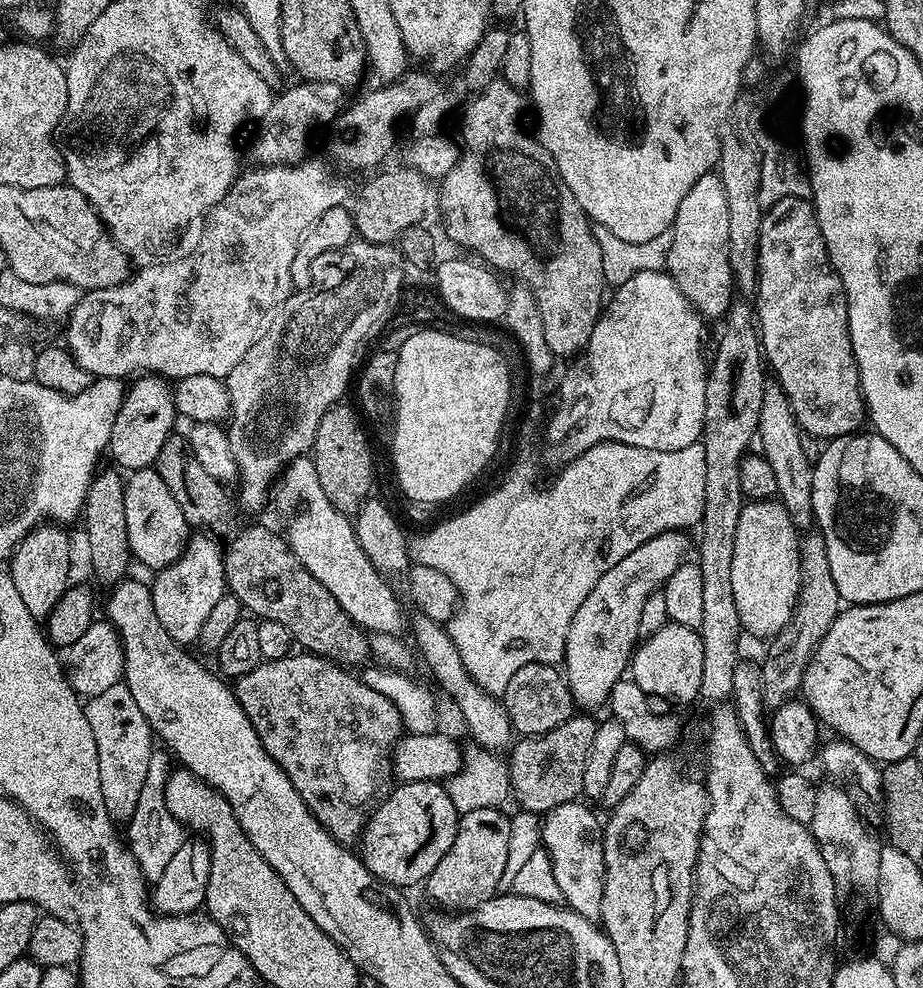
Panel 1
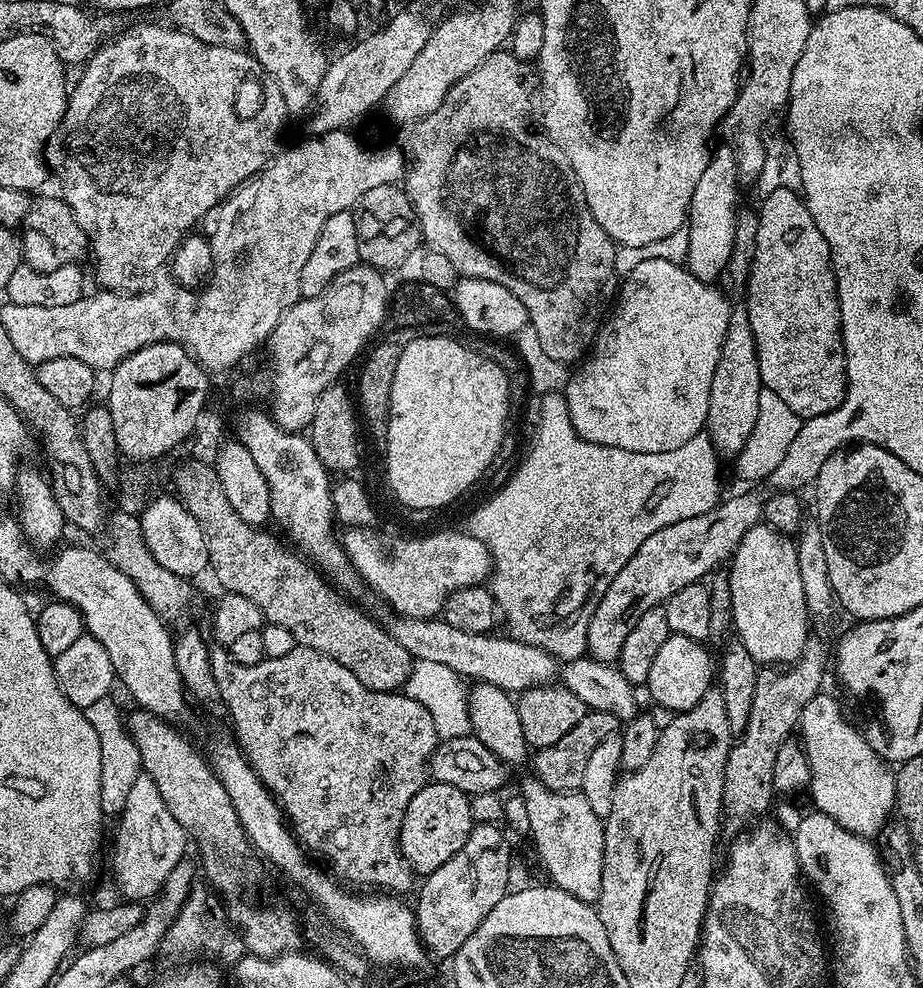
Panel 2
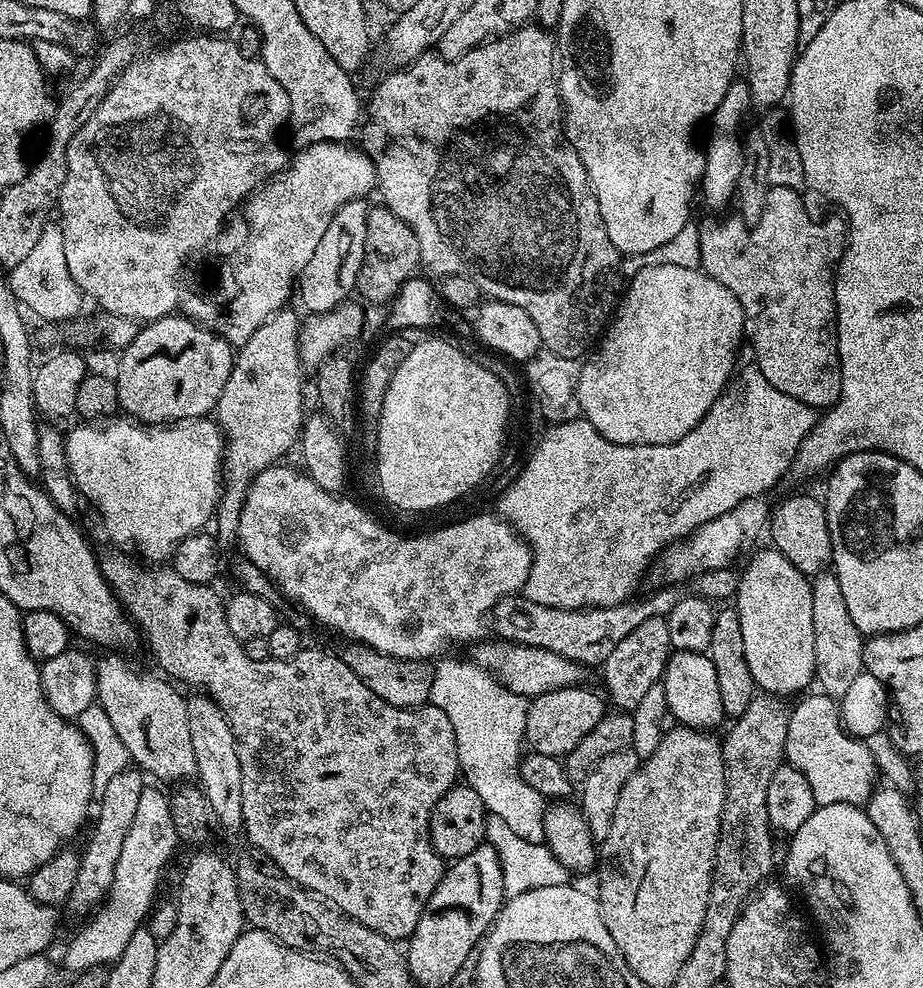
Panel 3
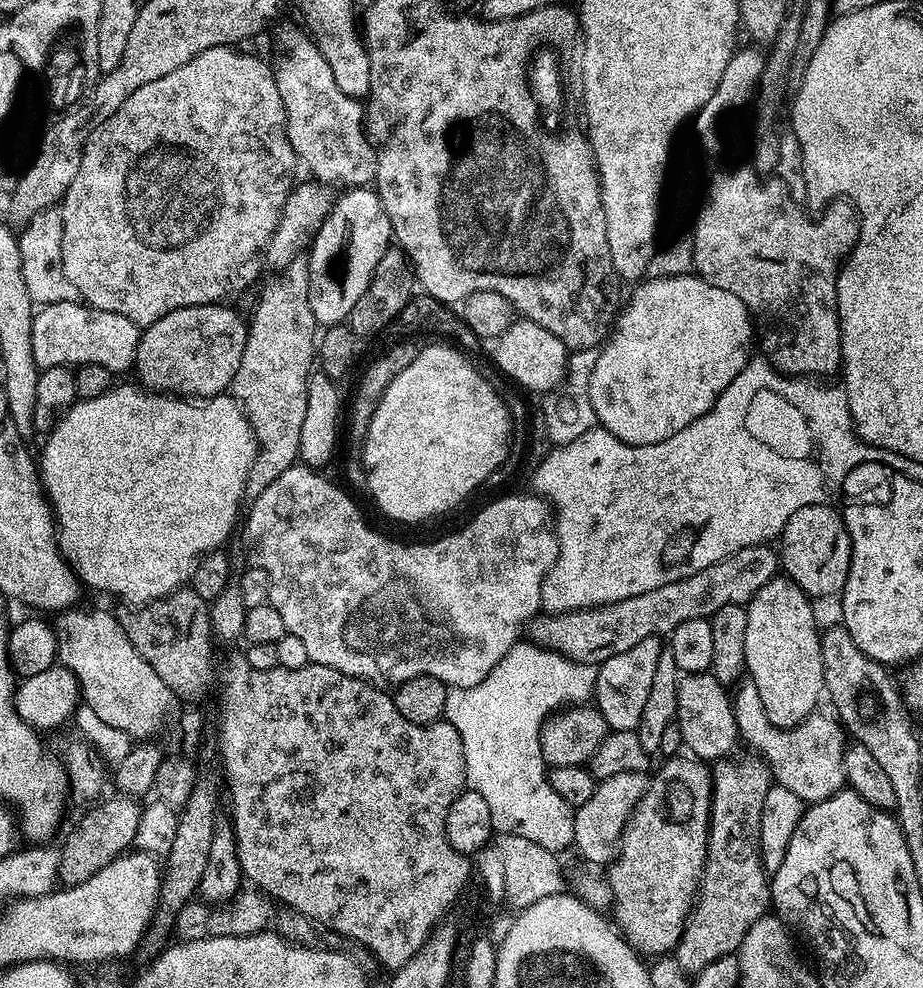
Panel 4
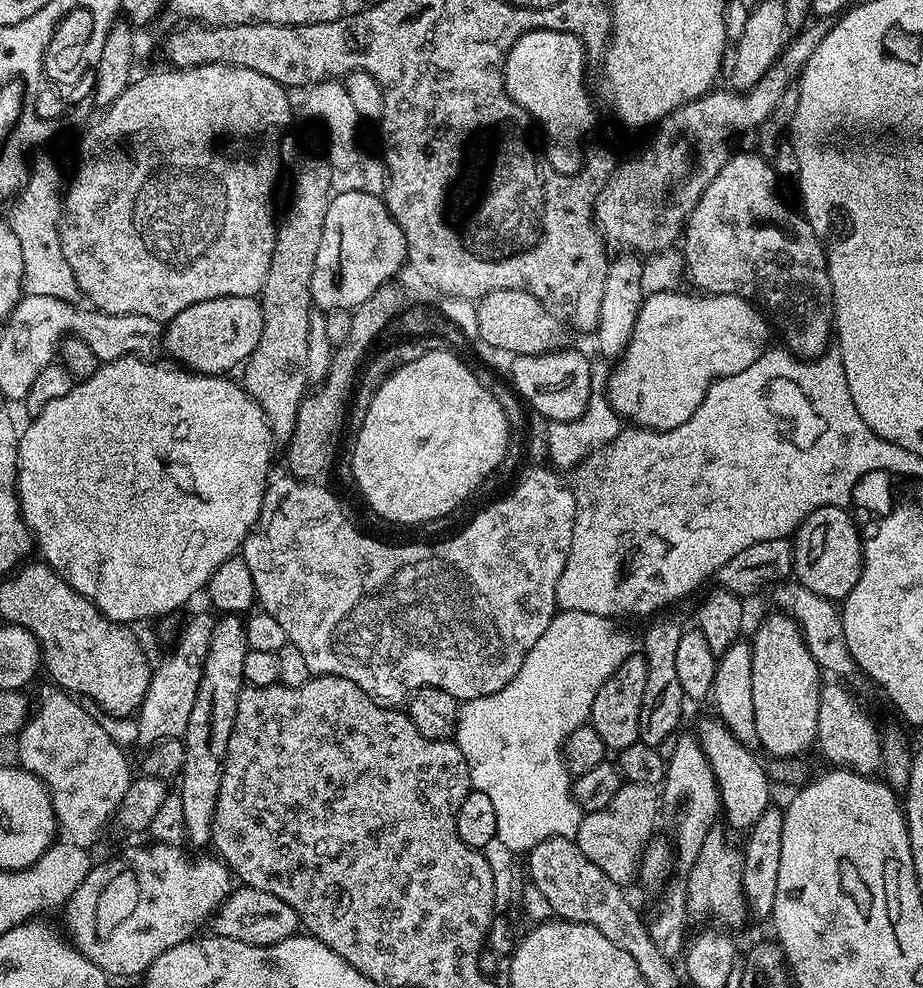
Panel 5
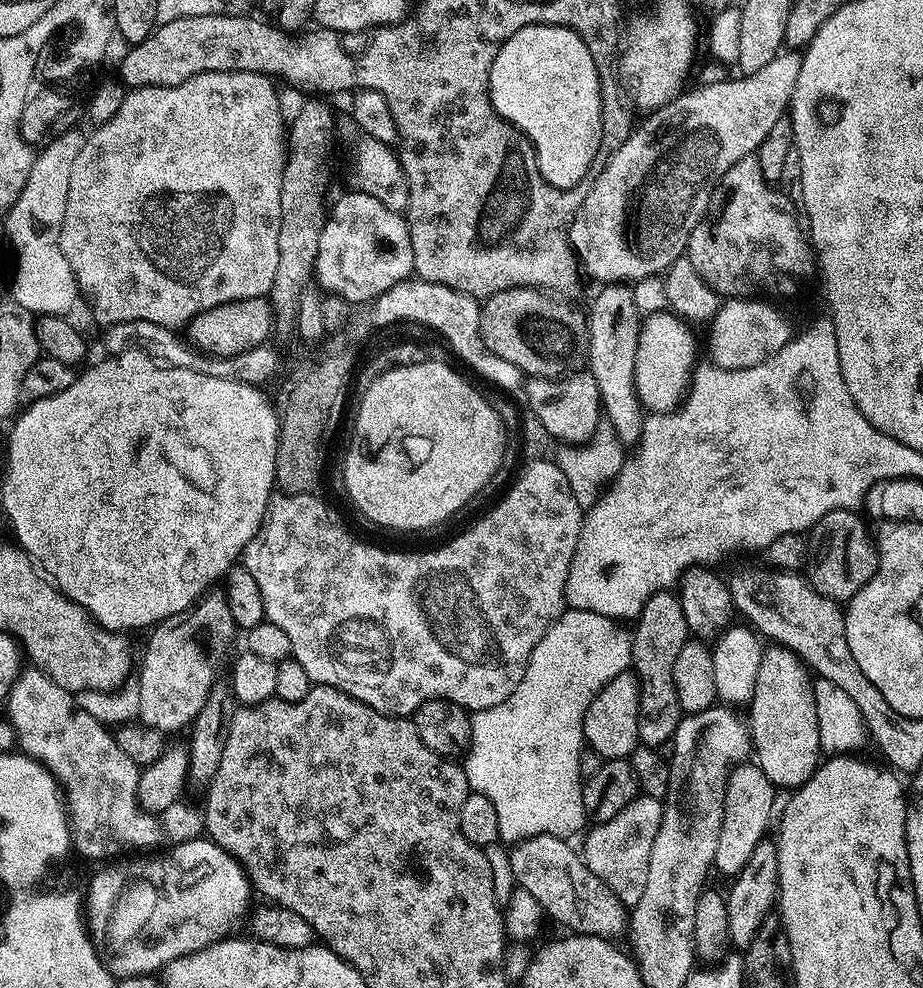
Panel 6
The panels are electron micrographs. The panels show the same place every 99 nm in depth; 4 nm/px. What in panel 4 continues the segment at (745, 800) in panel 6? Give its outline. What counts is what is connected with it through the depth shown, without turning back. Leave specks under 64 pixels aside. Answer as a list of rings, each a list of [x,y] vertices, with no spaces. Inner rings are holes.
[[[711,671],[681,675],[675,722],[681,728],[683,747],[697,760],[715,762],[731,757],[737,751],[740,731],[732,713],[730,692],[713,678]]]

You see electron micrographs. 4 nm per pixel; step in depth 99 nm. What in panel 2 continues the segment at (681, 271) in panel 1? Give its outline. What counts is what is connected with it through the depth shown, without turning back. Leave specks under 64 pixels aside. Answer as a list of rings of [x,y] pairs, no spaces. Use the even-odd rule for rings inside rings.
[[[720,146],[717,152],[713,151],[706,162],[706,170],[702,170],[702,178],[698,178],[698,186],[694,186],[694,198],[690,198],[688,207],[688,259],[686,267],[689,272],[695,274],[700,280],[716,282],[724,275],[724,267],[730,262],[730,254],[734,246],[734,226],[736,225],[736,184],[738,185],[738,173],[736,171],[736,159],[732,149]]]

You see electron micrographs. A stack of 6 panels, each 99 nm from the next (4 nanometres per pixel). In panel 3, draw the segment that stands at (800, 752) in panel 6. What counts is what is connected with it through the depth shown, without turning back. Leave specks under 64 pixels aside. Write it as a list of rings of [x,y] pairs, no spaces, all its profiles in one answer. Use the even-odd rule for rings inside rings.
[[[771,546],[761,547],[747,557],[748,565],[744,573],[739,573],[736,581],[734,607],[738,618],[742,618],[742,643],[746,649],[746,663],[754,678],[757,689],[770,696],[789,698],[813,683],[814,666],[814,602],[809,577],[790,562],[781,552]]]

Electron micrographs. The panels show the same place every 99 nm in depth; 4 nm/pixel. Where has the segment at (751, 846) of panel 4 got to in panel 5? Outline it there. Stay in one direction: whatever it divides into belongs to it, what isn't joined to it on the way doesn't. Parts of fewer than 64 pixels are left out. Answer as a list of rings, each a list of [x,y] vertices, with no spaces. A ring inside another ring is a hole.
[[[713,826],[698,850],[698,858],[687,869],[688,904],[686,912],[689,917],[709,916],[721,929],[733,930],[744,919],[749,919],[748,900],[744,897],[742,874],[744,873],[744,854],[739,847],[731,848],[720,826]]]

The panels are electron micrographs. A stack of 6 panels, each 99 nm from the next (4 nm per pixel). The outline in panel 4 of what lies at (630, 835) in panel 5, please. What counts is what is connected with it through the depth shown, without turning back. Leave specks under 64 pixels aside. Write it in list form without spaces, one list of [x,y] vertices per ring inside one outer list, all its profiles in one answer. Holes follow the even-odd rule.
[[[623,772],[597,783],[594,794],[574,812],[574,848],[592,864],[607,866],[616,859],[620,836],[636,803],[646,794],[649,777],[643,772]]]

